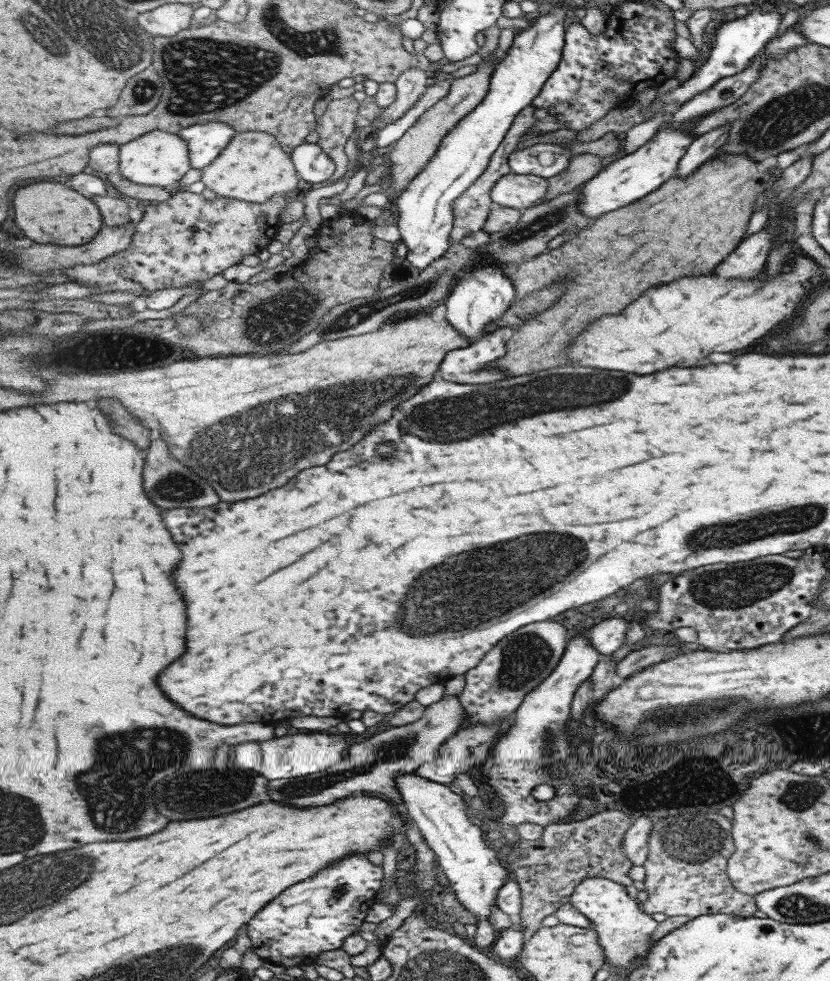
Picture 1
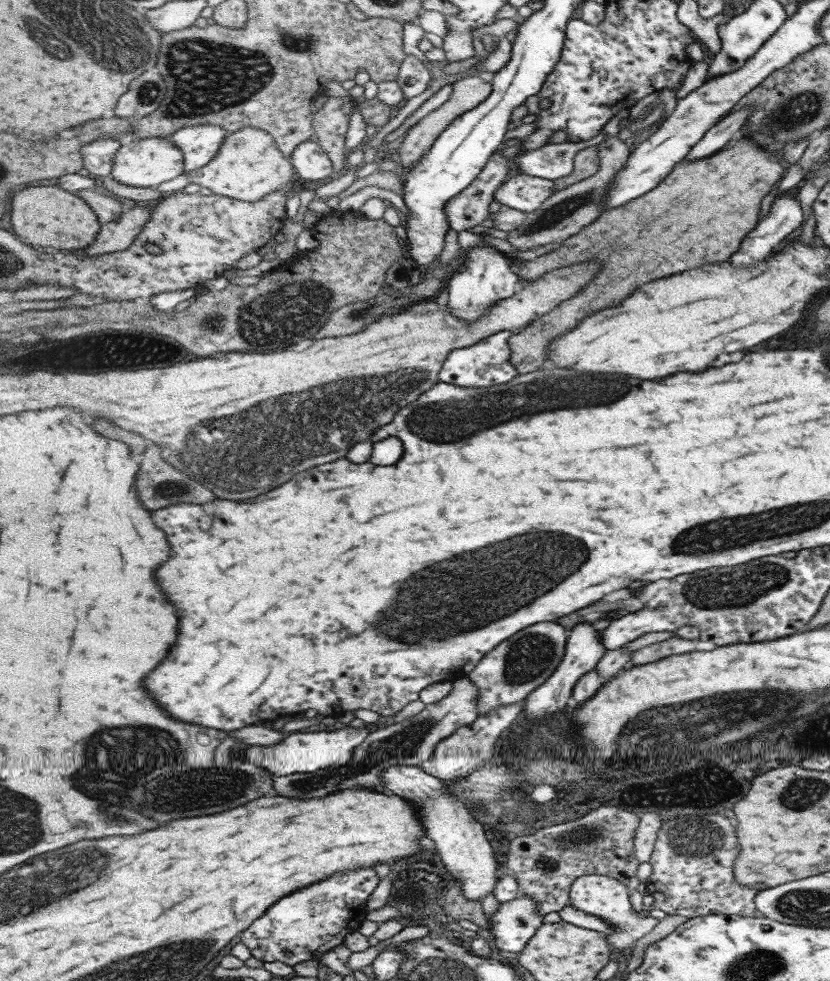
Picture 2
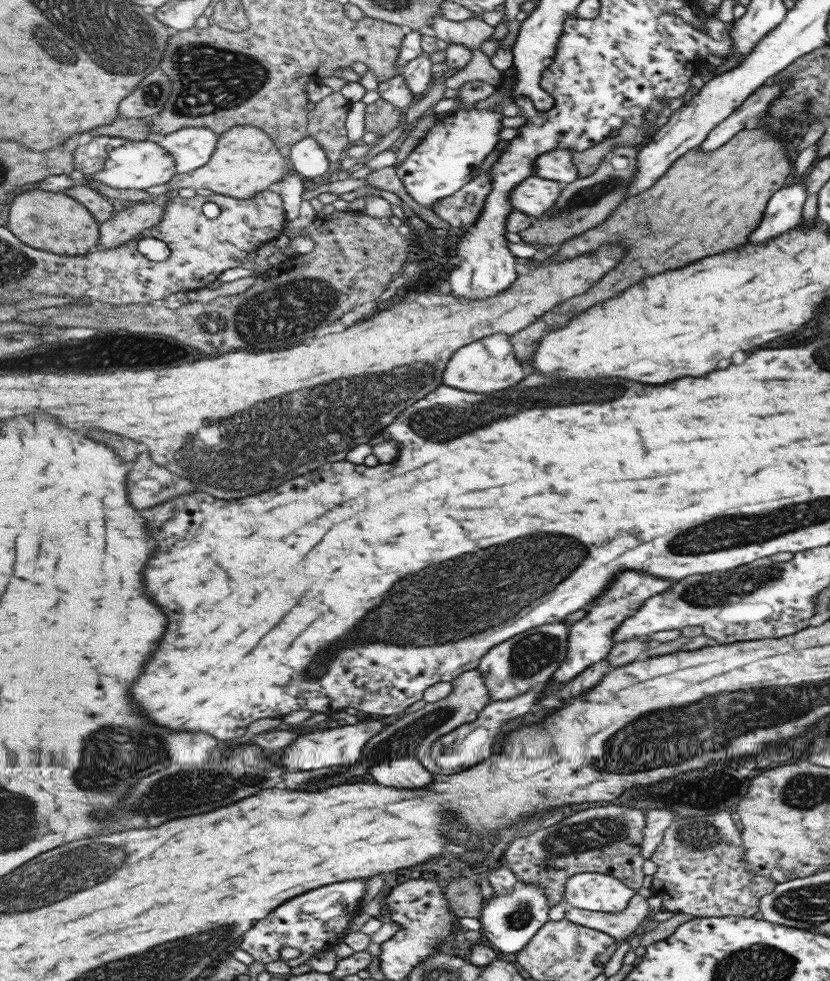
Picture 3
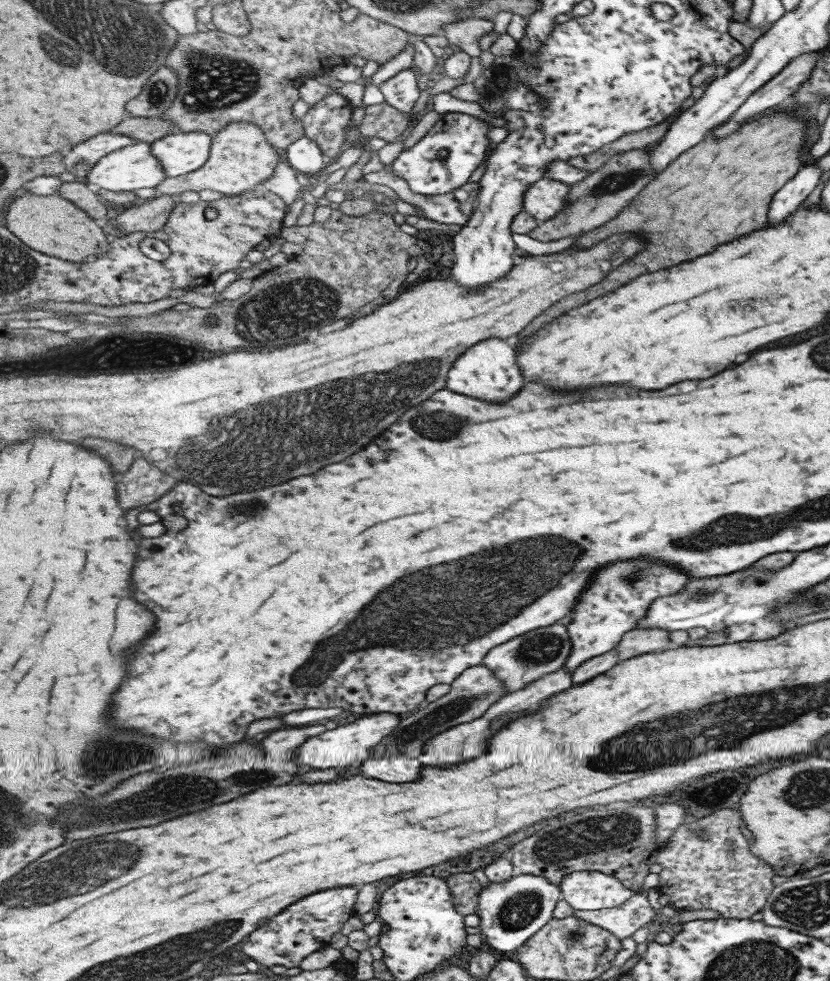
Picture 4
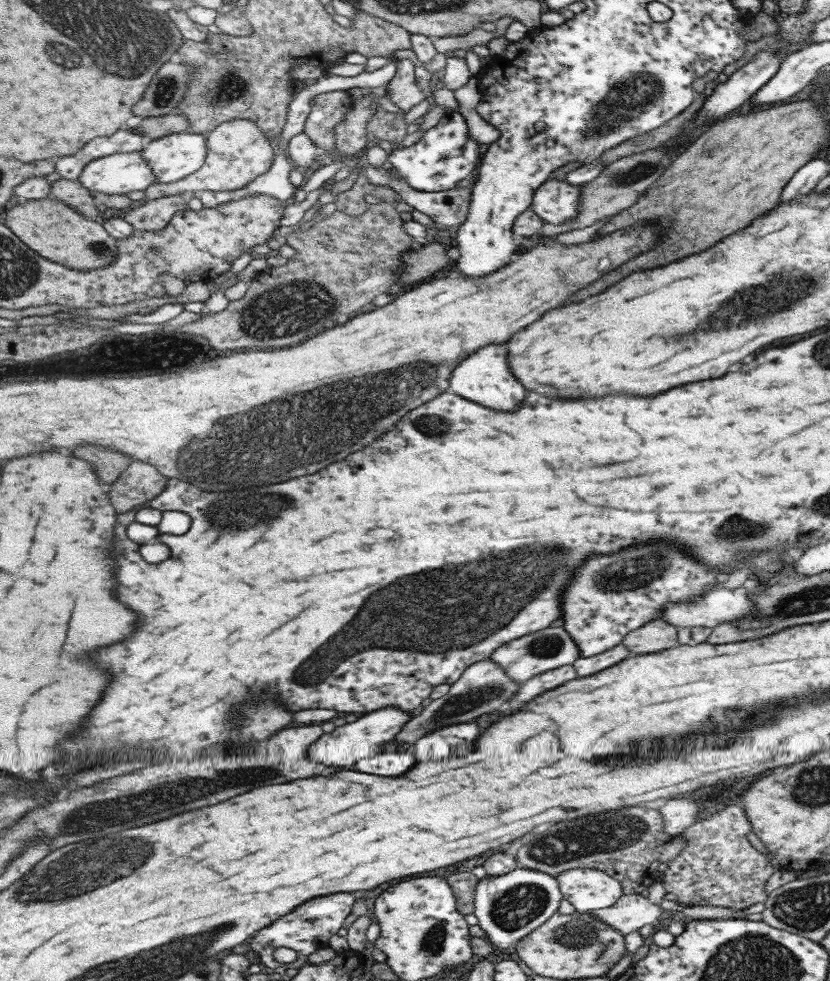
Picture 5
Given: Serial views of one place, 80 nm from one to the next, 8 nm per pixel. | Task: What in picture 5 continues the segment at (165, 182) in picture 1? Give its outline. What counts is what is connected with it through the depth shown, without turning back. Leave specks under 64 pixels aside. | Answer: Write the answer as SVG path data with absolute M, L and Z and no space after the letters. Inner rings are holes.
M136 150L92 160L83 169L78 181L96 195L107 196L147 190L156 178L142 150Z

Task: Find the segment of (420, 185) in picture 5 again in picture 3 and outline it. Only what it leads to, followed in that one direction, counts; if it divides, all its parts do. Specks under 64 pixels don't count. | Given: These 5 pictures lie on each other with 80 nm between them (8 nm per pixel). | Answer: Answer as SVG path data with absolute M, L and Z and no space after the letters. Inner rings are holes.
M459 109L449 113L441 124L431 128L427 136L408 157L396 167L410 196L421 206L432 208L442 198L461 190L475 178L477 168L487 156L502 146L499 132L503 130L503 114L498 111Z

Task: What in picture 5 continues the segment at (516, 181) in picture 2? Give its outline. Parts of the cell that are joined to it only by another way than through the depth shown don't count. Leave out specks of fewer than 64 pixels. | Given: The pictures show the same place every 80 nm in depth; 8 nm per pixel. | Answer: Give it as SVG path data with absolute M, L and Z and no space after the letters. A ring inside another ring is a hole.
M549 178L534 195L534 203L530 206L535 214L539 215L545 223L559 226L580 216L580 202L582 202L582 185L574 185L565 180Z

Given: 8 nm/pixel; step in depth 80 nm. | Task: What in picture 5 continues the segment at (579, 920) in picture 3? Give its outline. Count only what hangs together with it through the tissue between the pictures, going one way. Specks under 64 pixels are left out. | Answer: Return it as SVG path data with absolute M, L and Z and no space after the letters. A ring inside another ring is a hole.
M640 893L623 895L613 906L603 908L601 911L593 911L593 916L604 920L609 928L621 935L633 932L633 930L638 931L645 924L656 924L656 920L665 915L665 911L659 905L651 903L645 894Z

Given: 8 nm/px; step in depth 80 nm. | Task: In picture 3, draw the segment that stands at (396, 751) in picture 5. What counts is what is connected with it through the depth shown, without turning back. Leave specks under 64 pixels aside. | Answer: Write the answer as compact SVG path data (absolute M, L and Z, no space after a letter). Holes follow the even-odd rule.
M405 757L385 761L369 770L369 776L385 786L397 788L425 788L433 782L433 774L425 770L419 759Z

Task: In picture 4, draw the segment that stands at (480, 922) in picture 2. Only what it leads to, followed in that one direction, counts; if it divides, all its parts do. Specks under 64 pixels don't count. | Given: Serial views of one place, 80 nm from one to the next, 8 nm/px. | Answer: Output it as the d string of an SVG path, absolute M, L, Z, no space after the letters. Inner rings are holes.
M472 873L453 874L448 884L454 896L455 908L465 916L476 914L479 908L479 895L482 891L479 880Z

